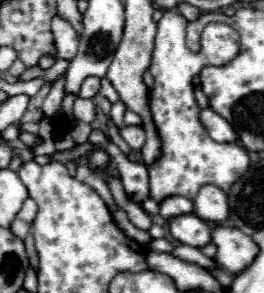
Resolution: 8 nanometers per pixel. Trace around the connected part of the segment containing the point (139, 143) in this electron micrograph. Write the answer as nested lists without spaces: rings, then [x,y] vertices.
[[[125,126],[119,130],[119,134],[123,136],[123,140],[133,148],[133,150],[141,150],[145,144],[145,132],[141,126]]]

